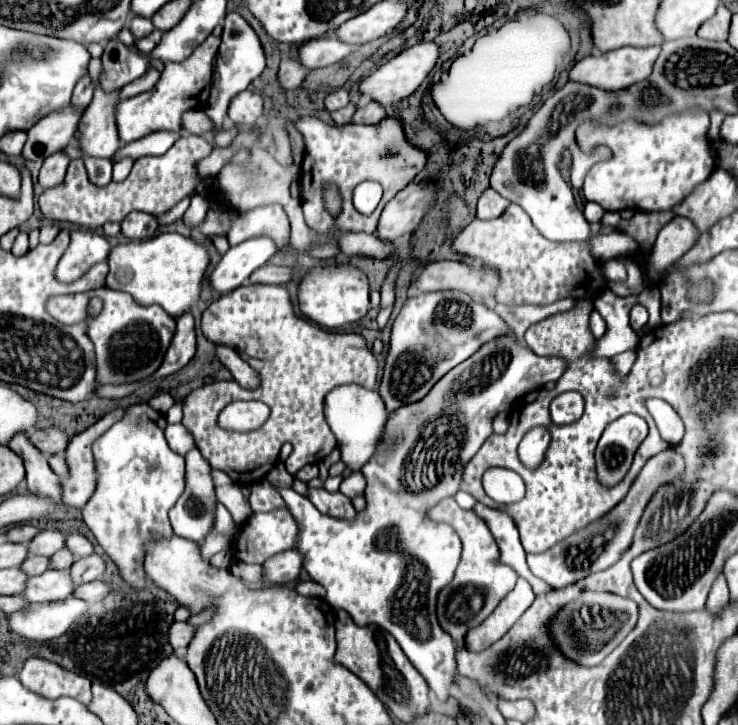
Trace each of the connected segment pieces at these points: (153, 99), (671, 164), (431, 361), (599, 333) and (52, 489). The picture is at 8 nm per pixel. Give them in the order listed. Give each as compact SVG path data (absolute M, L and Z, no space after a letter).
M208 36L184 62L166 64L158 84L150 92L144 92L142 96L134 96L128 100L120 100L116 106L116 128L120 142L130 144L154 130L180 130L182 112L190 108L196 110L206 108L218 46L220 46L220 38Z
M704 108L686 110L676 116L666 116L658 124L626 120L614 126L584 122L576 130L576 142L584 152L596 144L612 150L612 158L590 168L582 192L586 200L598 202L604 210L636 210L664 212L678 206L696 186L706 182L716 168L716 156L708 140L710 118Z
M456 290L424 292L406 300L392 326L390 350L380 382L380 396L388 412L422 400L448 370L470 358L486 340L512 332L506 322L482 302Z
M593 310L591 313L589 324L594 338L597 339L604 336L604 332L606 332L606 324L596 310Z
M18 432L8 442L8 448L12 448L24 460L28 490L32 494L50 496L54 500L60 500L60 496L58 496L58 476L50 470L48 460L42 456L42 452L38 448L34 448L34 444L28 440L28 436L24 432Z

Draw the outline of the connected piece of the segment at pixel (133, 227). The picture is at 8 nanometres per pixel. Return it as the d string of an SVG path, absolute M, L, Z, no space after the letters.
M130 212L130 216L122 220L122 234L130 240L152 238L156 230L158 230L156 216L150 216L146 212Z

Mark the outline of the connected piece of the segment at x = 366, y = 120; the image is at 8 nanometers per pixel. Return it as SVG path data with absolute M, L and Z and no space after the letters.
M372 100L372 102L368 102L366 106L360 106L360 108L356 110L352 122L356 122L356 124L378 124L384 116L386 116L384 106Z

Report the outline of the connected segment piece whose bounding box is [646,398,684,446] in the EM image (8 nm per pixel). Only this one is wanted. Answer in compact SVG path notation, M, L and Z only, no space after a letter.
M658 398L646 400L646 408L658 426L660 436L672 446L678 444L678 440L682 440L682 434L684 434L684 424L680 416L674 412L674 408L668 402Z

